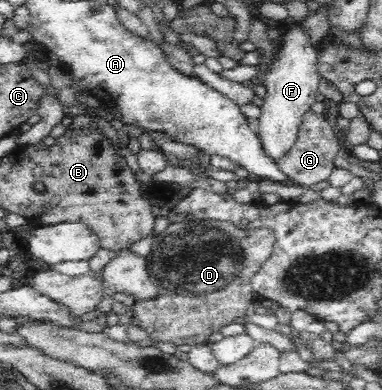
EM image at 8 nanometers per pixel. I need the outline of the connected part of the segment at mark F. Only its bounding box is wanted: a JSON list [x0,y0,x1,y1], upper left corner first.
[256,24,321,163]

